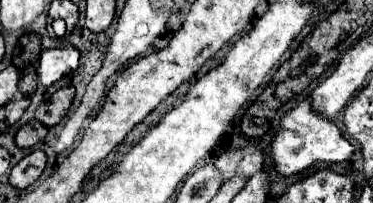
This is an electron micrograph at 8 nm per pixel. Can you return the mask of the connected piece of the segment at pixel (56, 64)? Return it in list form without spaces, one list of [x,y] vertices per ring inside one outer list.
[[[74,45],[42,51],[38,61],[38,79],[42,85],[50,87],[54,81],[72,73],[78,67],[80,51]]]

